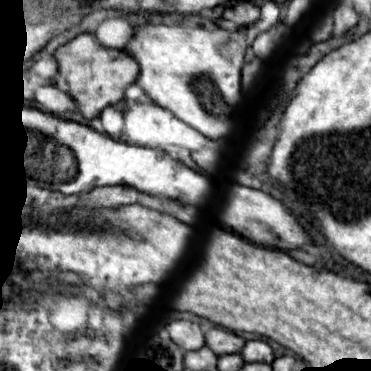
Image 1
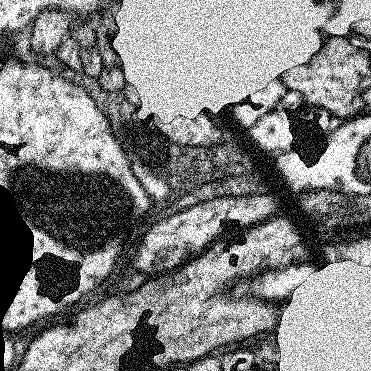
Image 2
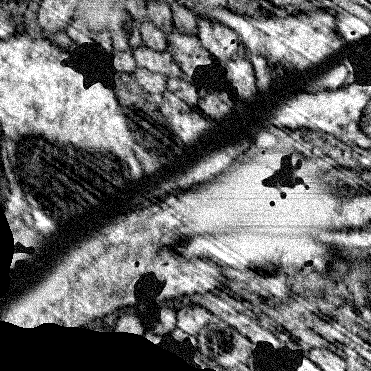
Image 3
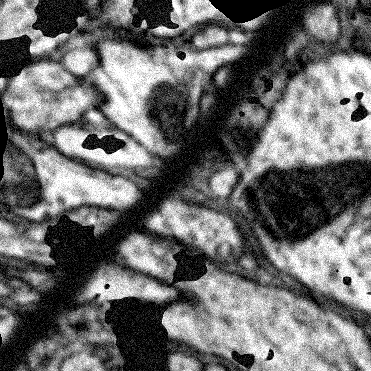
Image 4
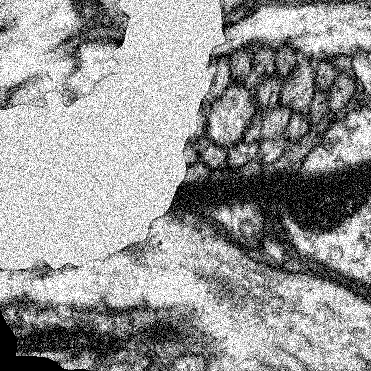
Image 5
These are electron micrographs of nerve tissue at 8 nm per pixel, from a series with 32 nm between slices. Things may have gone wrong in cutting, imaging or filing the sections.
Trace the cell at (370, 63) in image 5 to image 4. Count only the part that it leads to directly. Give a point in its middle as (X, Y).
(322, 20)

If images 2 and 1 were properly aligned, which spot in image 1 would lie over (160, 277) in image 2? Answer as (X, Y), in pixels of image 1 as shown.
(270, 250)

